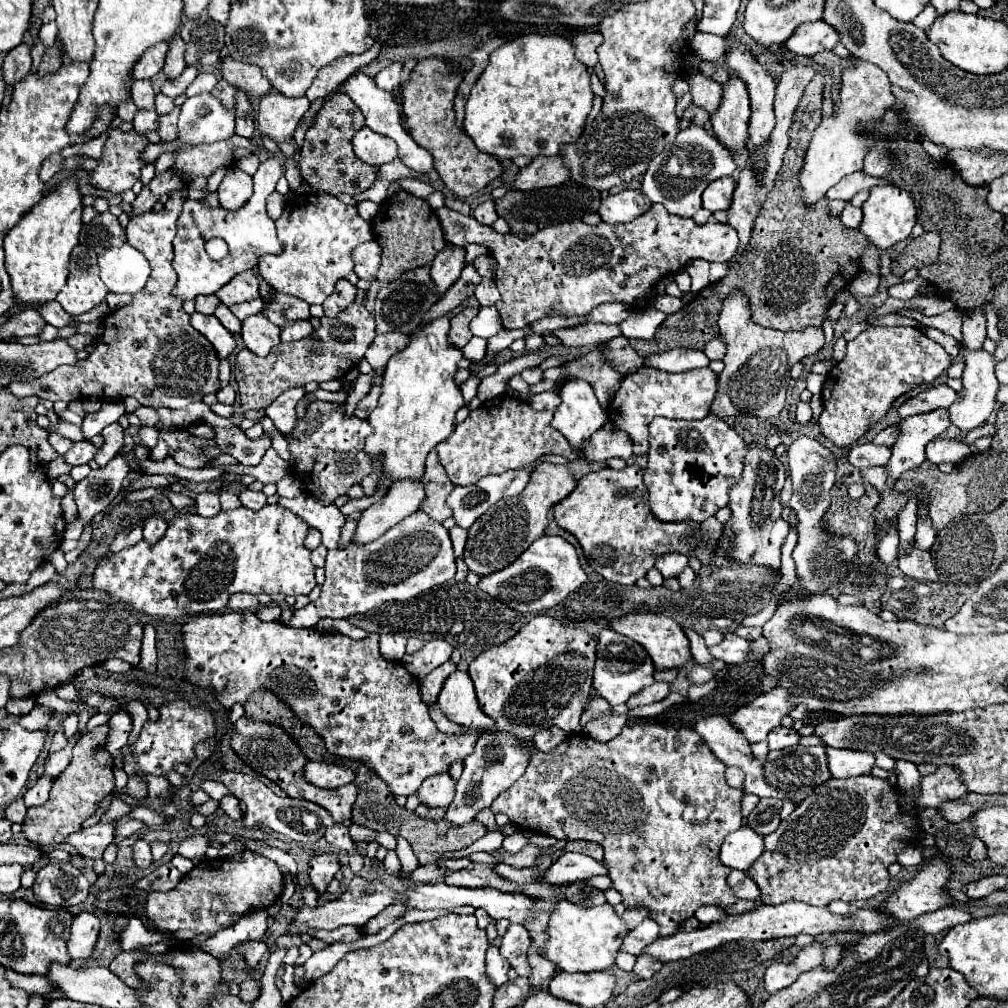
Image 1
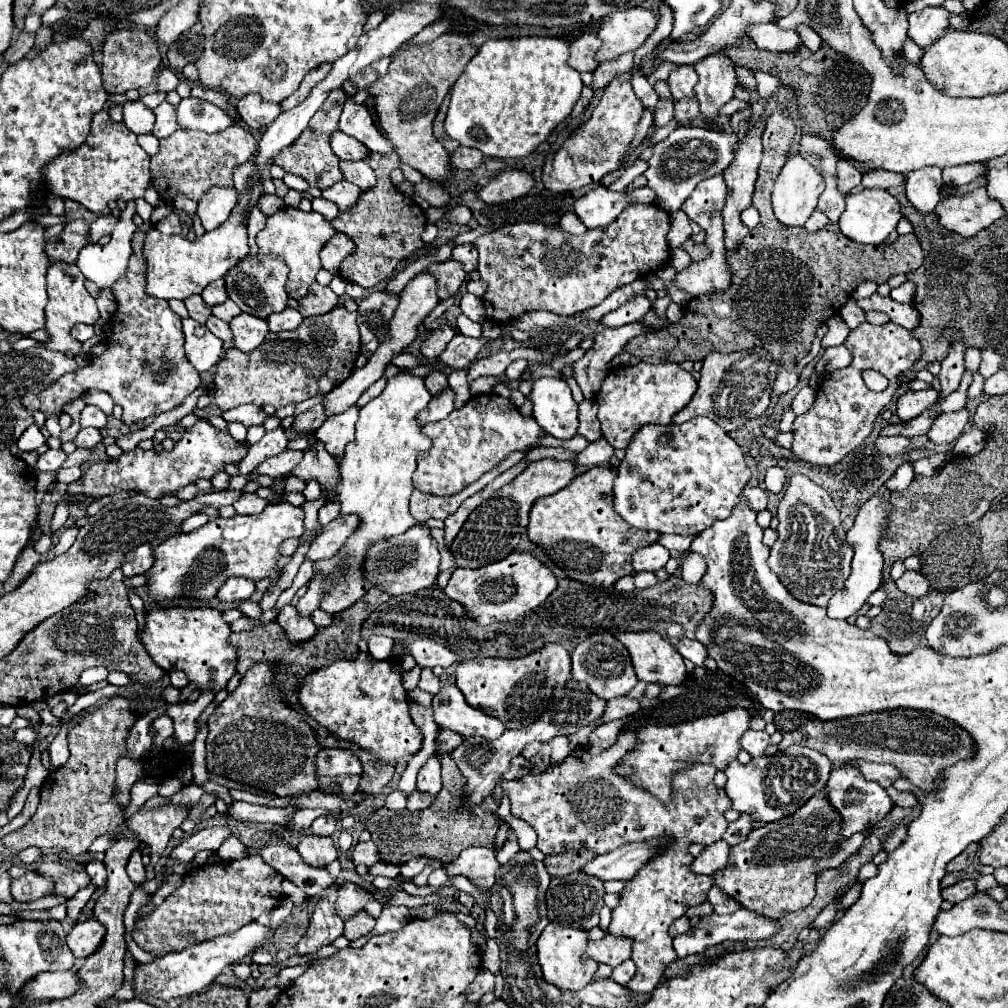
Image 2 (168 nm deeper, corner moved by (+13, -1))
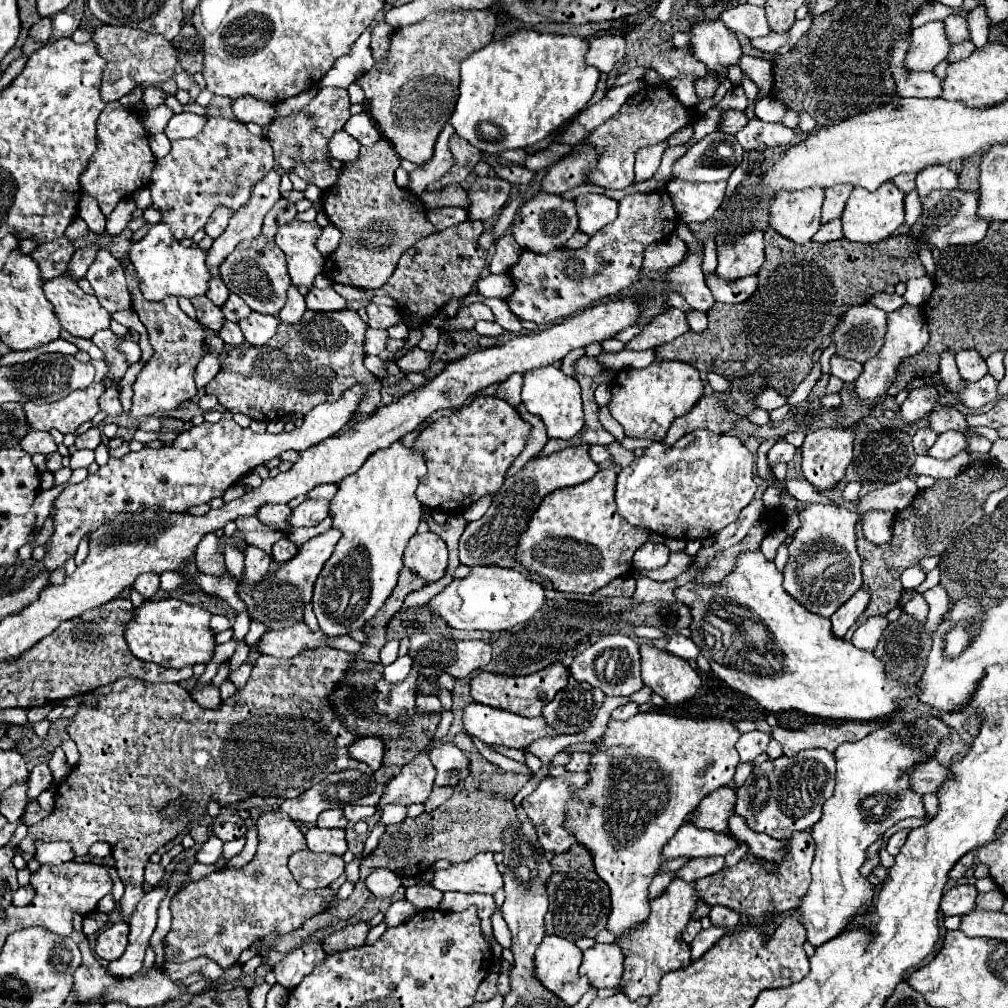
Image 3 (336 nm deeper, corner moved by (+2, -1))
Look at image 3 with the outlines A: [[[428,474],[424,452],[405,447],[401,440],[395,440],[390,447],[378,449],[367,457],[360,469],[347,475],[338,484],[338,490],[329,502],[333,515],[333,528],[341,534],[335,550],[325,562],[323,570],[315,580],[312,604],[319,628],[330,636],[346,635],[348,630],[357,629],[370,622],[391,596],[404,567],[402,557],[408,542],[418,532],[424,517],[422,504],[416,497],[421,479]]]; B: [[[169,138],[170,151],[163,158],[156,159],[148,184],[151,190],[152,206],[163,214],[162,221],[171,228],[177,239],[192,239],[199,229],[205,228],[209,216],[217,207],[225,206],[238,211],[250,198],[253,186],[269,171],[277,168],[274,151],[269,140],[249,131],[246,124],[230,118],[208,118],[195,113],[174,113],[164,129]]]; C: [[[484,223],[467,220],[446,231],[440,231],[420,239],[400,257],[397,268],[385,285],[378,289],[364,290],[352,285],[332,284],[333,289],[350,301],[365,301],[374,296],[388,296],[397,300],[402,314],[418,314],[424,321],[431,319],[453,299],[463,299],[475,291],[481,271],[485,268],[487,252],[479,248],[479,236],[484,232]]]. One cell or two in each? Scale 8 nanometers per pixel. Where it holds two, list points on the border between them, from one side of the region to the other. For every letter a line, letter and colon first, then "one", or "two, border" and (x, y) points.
A: one
B: two, border (208, 118), (195, 136), (178, 138), (171, 142)
C: one

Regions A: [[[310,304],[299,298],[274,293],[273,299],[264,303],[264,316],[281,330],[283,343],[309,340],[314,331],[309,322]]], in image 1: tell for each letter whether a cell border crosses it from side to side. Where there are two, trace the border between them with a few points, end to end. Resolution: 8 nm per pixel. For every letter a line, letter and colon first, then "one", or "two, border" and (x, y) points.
A: two, border (308, 321), (291, 322), (280, 329)

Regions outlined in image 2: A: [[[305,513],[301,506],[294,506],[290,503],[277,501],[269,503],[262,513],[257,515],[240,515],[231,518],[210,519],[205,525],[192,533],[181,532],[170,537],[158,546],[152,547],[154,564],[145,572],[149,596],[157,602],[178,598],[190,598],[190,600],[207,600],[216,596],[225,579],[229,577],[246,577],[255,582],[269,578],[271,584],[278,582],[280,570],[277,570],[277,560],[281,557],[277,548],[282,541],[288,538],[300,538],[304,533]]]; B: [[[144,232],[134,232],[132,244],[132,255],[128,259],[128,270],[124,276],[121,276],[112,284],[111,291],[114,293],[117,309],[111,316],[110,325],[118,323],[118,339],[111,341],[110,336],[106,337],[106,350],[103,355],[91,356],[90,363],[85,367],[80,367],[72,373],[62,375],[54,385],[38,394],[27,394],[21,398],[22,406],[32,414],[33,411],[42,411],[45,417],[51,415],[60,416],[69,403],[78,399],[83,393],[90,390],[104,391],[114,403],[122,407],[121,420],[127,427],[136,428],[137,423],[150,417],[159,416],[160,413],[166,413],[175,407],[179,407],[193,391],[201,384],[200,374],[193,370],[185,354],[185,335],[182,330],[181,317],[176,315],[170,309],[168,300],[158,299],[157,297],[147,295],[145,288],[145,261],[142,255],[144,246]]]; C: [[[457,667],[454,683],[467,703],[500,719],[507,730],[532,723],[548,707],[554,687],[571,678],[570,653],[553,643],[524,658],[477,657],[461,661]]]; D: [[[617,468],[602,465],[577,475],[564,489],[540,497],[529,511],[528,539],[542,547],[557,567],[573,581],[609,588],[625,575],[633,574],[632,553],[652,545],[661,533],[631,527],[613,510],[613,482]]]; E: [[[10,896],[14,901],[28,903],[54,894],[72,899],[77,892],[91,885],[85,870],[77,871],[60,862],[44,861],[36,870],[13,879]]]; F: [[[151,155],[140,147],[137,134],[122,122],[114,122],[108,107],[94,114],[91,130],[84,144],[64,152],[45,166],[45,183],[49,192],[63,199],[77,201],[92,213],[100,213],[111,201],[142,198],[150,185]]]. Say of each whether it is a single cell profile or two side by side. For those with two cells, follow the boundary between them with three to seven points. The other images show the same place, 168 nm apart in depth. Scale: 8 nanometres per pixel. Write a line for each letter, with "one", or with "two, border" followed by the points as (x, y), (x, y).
A: one
B: one
C: one
D: one
E: two, border (35, 870), (37, 873), (46, 875), (51, 879), (53, 893)
F: one

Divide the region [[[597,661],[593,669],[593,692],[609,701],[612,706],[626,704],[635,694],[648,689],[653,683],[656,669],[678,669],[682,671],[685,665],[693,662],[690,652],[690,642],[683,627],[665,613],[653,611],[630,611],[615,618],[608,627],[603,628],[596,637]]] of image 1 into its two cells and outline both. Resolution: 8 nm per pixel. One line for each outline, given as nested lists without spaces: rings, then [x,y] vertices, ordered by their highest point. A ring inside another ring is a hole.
[[[630,611],[630,614],[624,614],[610,622],[609,627],[618,634],[623,634],[626,638],[634,640],[645,648],[646,653],[653,659],[653,665],[656,669],[678,669],[682,671],[685,665],[693,662],[690,652],[690,642],[685,634],[683,627],[672,620],[665,613],[653,611]]]
[[[605,627],[596,637],[597,661],[593,669],[593,692],[609,701],[612,706],[626,704],[635,694],[648,689],[653,683],[656,667],[653,659],[646,653],[645,648],[623,634],[618,634],[611,627]]]

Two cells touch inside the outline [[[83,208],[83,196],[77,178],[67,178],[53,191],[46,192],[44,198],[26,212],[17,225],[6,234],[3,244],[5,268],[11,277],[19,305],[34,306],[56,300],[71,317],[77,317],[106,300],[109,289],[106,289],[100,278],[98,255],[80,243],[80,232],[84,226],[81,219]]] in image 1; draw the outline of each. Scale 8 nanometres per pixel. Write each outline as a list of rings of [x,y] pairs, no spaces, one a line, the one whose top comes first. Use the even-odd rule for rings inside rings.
[[[67,178],[53,191],[46,192],[44,198],[6,234],[3,244],[5,268],[19,305],[34,306],[56,300],[67,284],[70,255],[80,244],[80,232],[84,226],[81,219],[83,208],[77,178]]]
[[[81,243],[75,246],[68,263],[67,284],[57,294],[56,302],[71,317],[77,317],[105,301],[108,292],[100,278],[98,255]]]

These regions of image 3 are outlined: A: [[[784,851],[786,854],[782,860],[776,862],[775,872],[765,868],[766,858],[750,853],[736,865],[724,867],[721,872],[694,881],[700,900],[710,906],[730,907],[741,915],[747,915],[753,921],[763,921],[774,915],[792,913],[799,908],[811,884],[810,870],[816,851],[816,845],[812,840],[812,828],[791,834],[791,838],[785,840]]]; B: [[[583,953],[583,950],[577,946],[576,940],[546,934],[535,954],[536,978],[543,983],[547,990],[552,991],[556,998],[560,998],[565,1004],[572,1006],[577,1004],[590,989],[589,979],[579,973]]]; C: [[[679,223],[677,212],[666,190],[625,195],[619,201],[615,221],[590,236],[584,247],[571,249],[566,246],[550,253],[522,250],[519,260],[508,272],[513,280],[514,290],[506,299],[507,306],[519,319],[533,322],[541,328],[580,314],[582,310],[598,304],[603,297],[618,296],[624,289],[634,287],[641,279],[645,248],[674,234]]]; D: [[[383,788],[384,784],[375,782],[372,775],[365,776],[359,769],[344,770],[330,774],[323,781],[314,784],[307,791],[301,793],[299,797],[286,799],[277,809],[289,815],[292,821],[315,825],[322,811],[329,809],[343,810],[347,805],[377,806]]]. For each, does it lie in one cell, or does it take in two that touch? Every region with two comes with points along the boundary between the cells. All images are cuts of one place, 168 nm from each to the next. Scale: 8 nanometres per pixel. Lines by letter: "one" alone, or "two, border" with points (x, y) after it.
A: one
B: one
C: one
D: one

